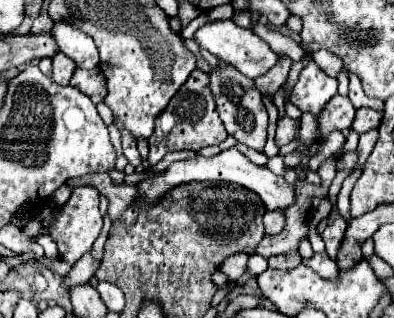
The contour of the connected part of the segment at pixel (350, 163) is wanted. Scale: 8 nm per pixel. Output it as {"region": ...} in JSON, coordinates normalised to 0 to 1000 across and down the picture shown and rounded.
{"region":[[[878,478],[868,497],[858,497],[858,528],[853,528],[853,560],[848,572],[838,579],[838,635],[843,635],[843,654],[853,654],[853,629],[858,629],[858,604],[863,604],[863,585],[873,572],[878,553],[888,553],[888,541],[904,528],[909,516],[909,478]]]}

